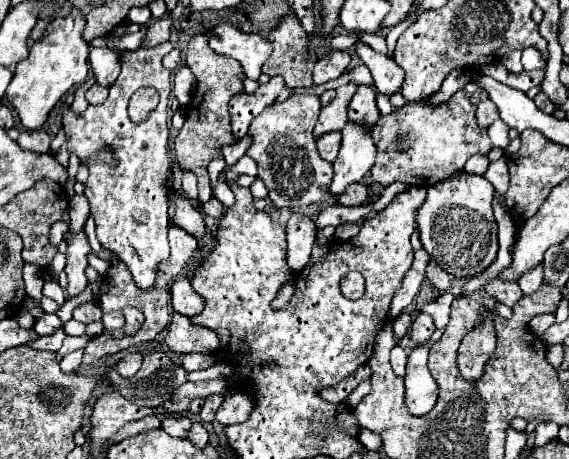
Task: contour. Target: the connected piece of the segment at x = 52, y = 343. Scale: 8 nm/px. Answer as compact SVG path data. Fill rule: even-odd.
M57 330L55 334L51 336L39 336L37 340L33 342L27 342L29 348L35 348L35 350L49 350L49 352L55 352L61 348L61 342L65 338L65 332L63 330Z

